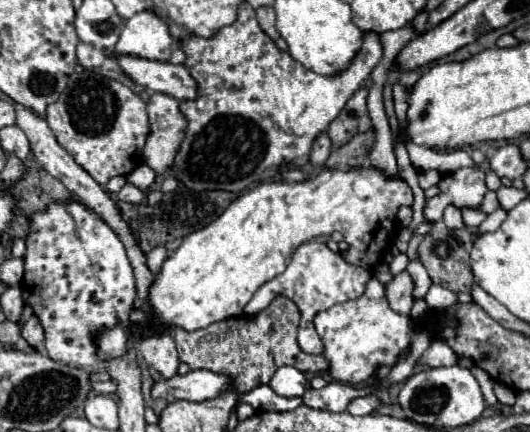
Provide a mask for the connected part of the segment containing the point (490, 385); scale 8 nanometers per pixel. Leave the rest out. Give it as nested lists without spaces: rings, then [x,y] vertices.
[[[474,365],[474,367],[472,367],[472,375],[474,375],[474,377],[476,377],[476,381],[480,383],[486,403],[488,403],[488,405],[496,405],[496,403],[498,403],[498,399],[496,399],[496,395],[494,395],[494,381],[492,381],[492,377],[490,377],[484,369],[480,369],[478,365]]]

